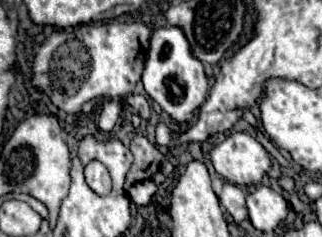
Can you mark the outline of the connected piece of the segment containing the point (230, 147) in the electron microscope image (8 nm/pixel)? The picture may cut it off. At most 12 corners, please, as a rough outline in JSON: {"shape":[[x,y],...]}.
{"shape":[[233,131],[211,149],[215,171],[235,185],[257,185],[269,153]]}

